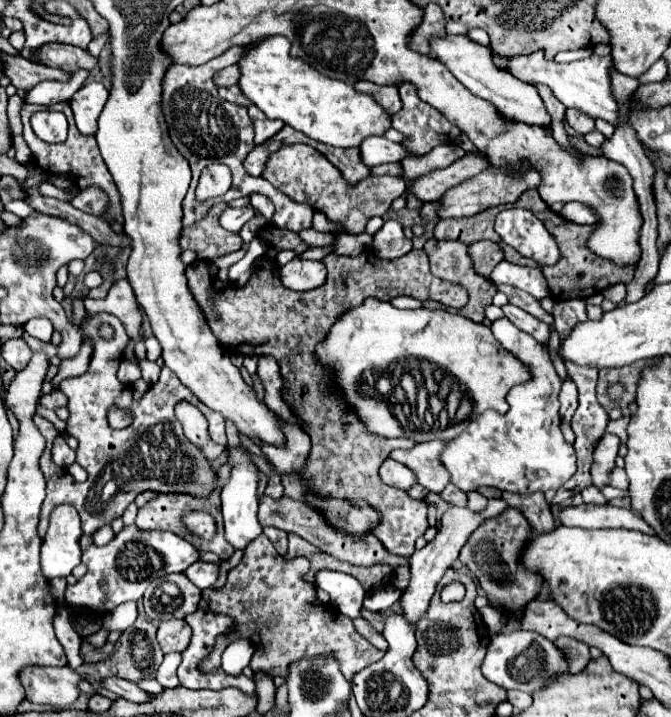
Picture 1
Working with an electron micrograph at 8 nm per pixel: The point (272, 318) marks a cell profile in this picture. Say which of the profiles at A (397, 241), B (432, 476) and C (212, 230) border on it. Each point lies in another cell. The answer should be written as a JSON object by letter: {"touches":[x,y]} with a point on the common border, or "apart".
{"A":{"touches":[389,258]},"B":{"touches":[401,447]},"C":{"touches":[204,259]}}

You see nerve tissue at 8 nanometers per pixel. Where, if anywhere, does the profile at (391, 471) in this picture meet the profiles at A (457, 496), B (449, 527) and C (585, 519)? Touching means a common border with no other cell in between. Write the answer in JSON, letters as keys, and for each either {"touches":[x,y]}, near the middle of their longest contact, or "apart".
{"A":"apart","B":"apart","C":"apart"}

